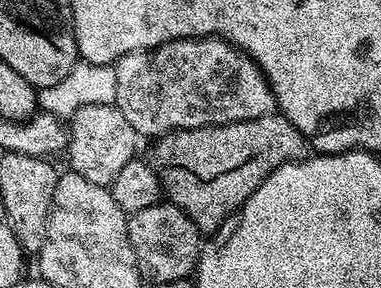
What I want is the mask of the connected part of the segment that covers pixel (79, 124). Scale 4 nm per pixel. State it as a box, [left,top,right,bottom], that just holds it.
[68,104,139,186]

